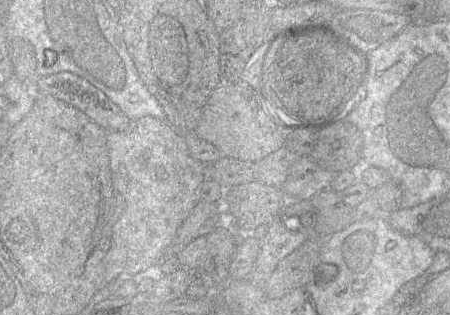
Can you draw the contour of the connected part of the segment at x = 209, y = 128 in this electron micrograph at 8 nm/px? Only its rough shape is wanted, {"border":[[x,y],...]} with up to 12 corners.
{"border":[[237,84],[209,96],[195,134],[221,156],[258,162],[285,144]]}

